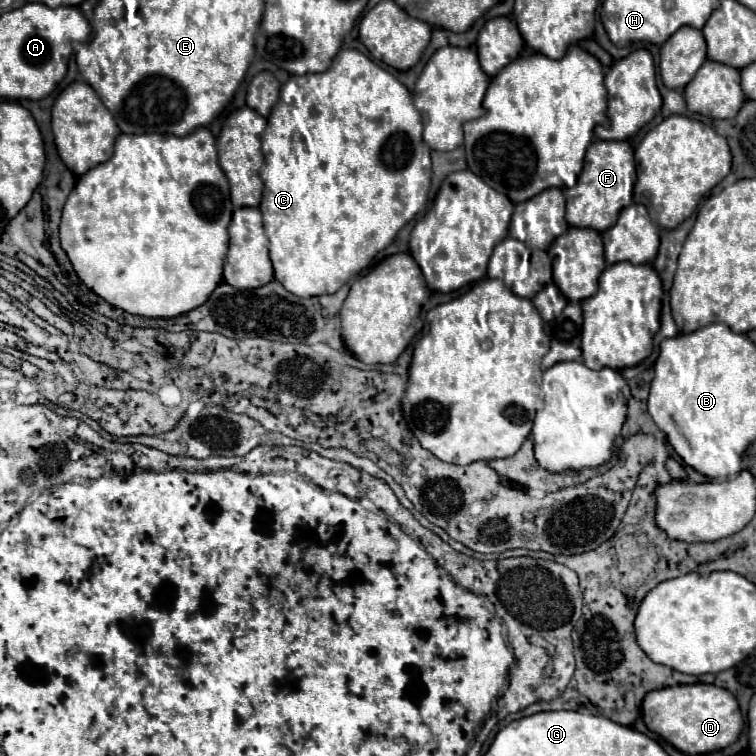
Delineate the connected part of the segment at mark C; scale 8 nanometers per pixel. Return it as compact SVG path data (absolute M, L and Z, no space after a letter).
M341 49L329 71L289 77L289 81L281 87L281 97L267 119L267 127L261 137L263 155L265 155L265 163L261 167L261 179L265 183L265 189L263 189L263 201L259 205L263 213L265 235L271 241L269 251L275 269L275 279L281 281L281 285L289 289L289 293L297 297L317 297L339 291L339 287L351 281L361 269L365 269L371 263L371 259L379 251L383 251L395 239L395 235L401 231L405 223L409 223L417 213L425 209L431 187L431 149L429 145L425 145L421 133L423 133L421 115L413 105L413 95L409 93L409 89L397 77L393 77L389 71L373 63L357 49Z

